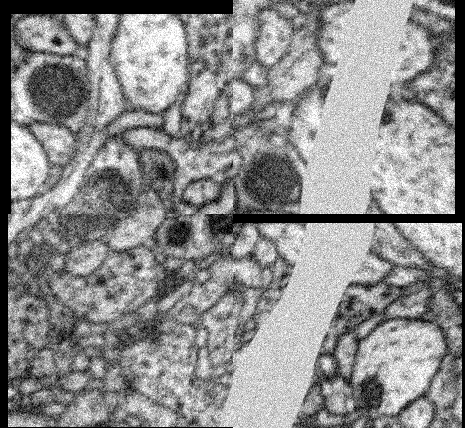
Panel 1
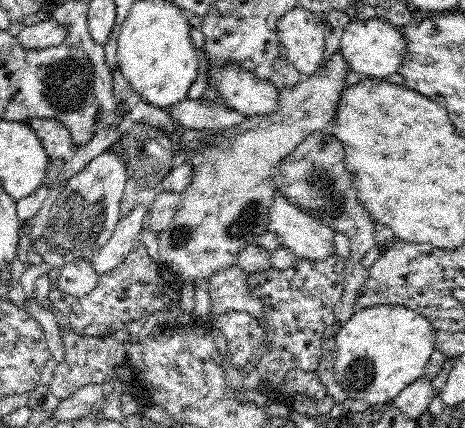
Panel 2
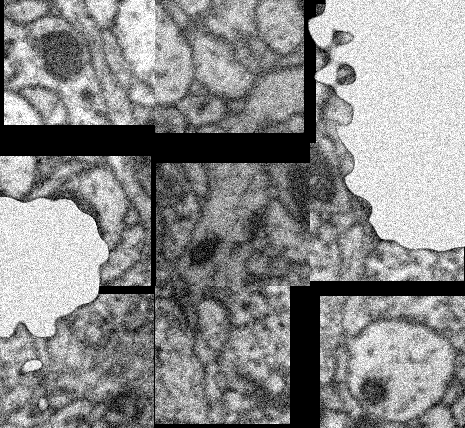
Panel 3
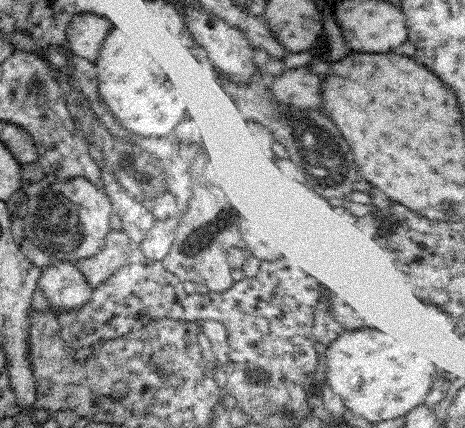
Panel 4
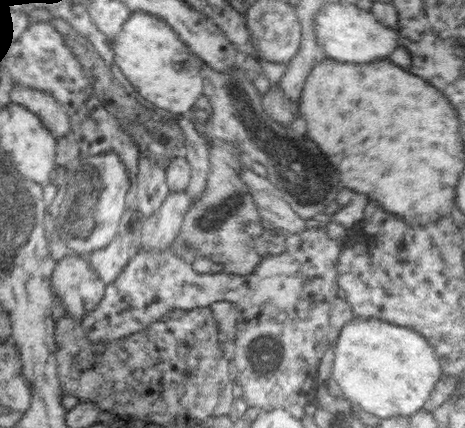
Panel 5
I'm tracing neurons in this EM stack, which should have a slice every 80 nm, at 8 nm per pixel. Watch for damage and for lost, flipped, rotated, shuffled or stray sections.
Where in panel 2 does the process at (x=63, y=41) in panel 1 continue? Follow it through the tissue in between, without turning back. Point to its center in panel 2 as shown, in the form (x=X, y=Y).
(x=47, y=34)

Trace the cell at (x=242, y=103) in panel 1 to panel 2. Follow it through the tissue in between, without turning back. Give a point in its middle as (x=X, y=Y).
(x=252, y=97)

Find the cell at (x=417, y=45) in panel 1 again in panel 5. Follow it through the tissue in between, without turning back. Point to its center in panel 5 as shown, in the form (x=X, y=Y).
(x=348, y=34)

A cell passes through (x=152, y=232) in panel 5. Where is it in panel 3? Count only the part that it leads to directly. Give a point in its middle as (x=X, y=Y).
(x=177, y=238)

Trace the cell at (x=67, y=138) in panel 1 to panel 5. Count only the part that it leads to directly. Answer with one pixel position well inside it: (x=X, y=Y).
(x=53, y=115)

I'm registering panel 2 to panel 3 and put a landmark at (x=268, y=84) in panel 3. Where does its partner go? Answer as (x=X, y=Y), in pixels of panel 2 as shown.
(x=283, y=96)

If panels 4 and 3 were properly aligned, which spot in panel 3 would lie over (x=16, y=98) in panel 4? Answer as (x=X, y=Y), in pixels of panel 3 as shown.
(x=42, y=58)

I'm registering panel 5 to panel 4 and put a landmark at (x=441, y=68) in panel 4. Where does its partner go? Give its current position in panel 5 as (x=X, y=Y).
(x=434, y=80)

